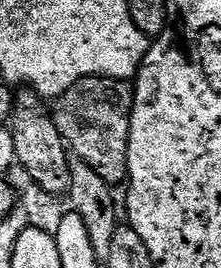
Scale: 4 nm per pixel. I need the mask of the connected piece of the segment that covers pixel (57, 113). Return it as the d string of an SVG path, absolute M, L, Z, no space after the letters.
M84 77L79 79L63 94L56 98L52 106L55 127L59 127L59 135L70 152L78 160L85 161L99 171L99 176L110 187L124 182L129 176L129 132L131 131L131 115L133 114L133 85L129 81L120 81L117 77Z

